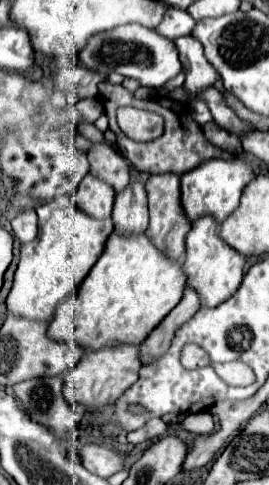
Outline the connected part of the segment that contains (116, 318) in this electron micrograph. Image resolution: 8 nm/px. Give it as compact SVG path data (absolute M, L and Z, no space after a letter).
M112 234L104 246L104 252L100 254L98 262L92 266L90 274L78 288L70 300L56 306L56 312L48 326L48 336L54 340L66 340L74 342L78 346L84 346L88 350L108 346L108 342L142 342L148 332L160 324L160 318L168 314L182 298L186 288L188 276L184 274L182 260L168 258L160 248L154 246L154 242L144 234Z

